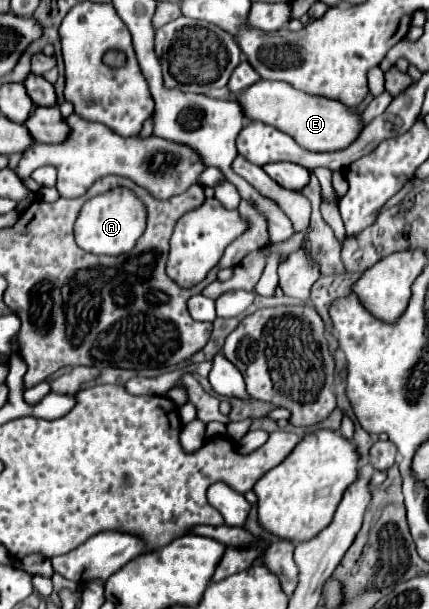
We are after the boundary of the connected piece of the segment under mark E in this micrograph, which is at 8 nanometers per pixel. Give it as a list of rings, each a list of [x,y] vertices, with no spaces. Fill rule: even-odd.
[[[260,80],[258,84],[244,90],[238,98],[238,102],[244,108],[244,114],[248,120],[260,120],[264,124],[270,124],[286,134],[290,134],[302,148],[312,152],[334,152],[344,150],[352,142],[356,142],[358,134],[362,134],[364,126],[360,120],[360,114],[346,104],[314,94],[306,94],[300,90],[294,90],[288,82],[270,82]]]

